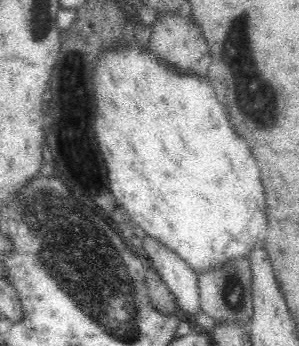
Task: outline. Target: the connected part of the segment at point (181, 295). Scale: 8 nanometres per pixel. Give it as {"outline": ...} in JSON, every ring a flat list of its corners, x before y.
{"outline":[[146,234,142,240,142,250,174,294,179,314,193,321,194,315,202,310,196,273,182,257,172,252,168,246,160,244,156,238]]}

